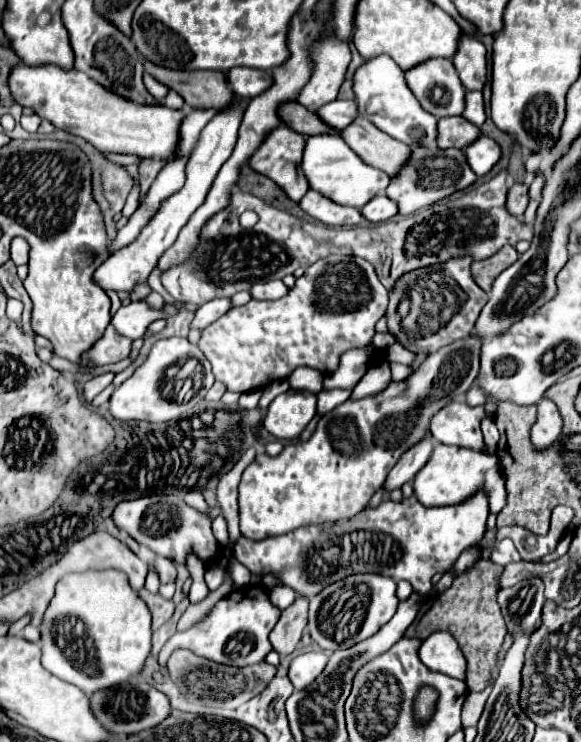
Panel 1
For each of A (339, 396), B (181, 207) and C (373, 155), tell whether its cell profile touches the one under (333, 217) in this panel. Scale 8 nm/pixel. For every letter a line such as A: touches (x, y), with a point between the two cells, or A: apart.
A: apart
B: apart
C: apart

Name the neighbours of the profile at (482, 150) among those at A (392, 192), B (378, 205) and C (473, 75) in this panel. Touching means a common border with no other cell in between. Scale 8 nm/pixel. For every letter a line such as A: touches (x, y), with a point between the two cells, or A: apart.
A: touches (469, 164)
B: apart
C: apart

